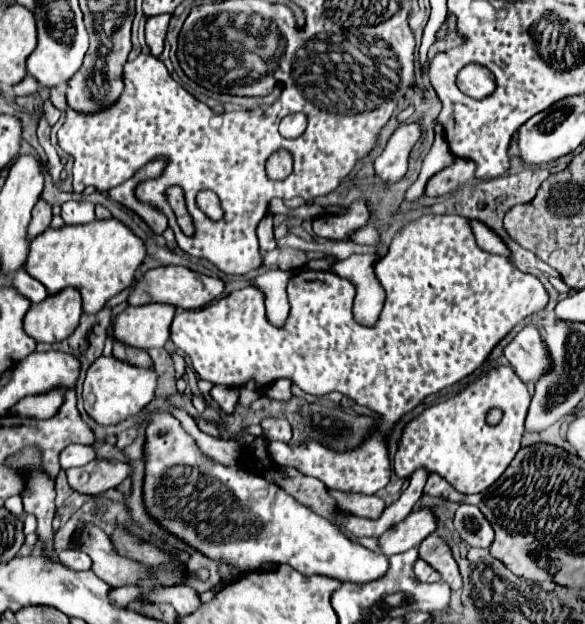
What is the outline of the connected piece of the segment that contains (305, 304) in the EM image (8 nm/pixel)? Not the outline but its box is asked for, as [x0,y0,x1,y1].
[171,215,549,495]

